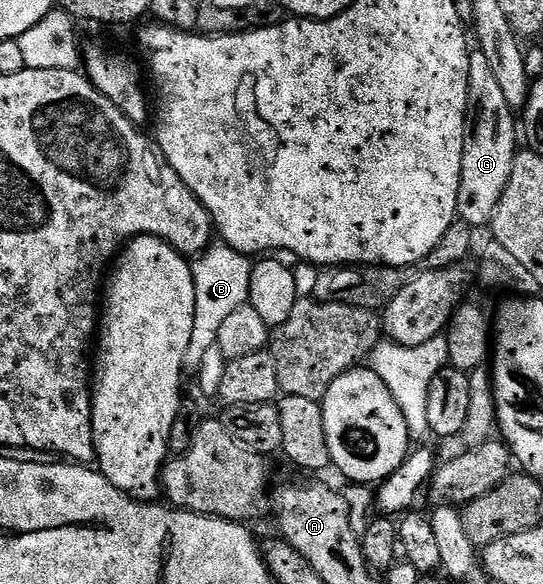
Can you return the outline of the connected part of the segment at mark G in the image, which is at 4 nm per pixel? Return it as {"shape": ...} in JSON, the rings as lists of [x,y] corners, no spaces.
{"shape":[[[475,50],[470,57],[470,68],[468,69],[468,89],[470,90],[470,107],[478,116],[473,116],[472,130],[469,132],[464,157],[462,158],[462,176],[460,177],[460,193],[458,194],[458,215],[461,222],[470,224],[471,228],[485,228],[490,218],[496,213],[496,207],[500,205],[500,199],[504,197],[504,191],[508,185],[508,179],[512,177],[512,165],[514,158],[520,150],[520,127],[514,124],[515,108],[508,105],[504,93],[500,90],[500,84],[488,65],[488,57],[484,53]]]}

